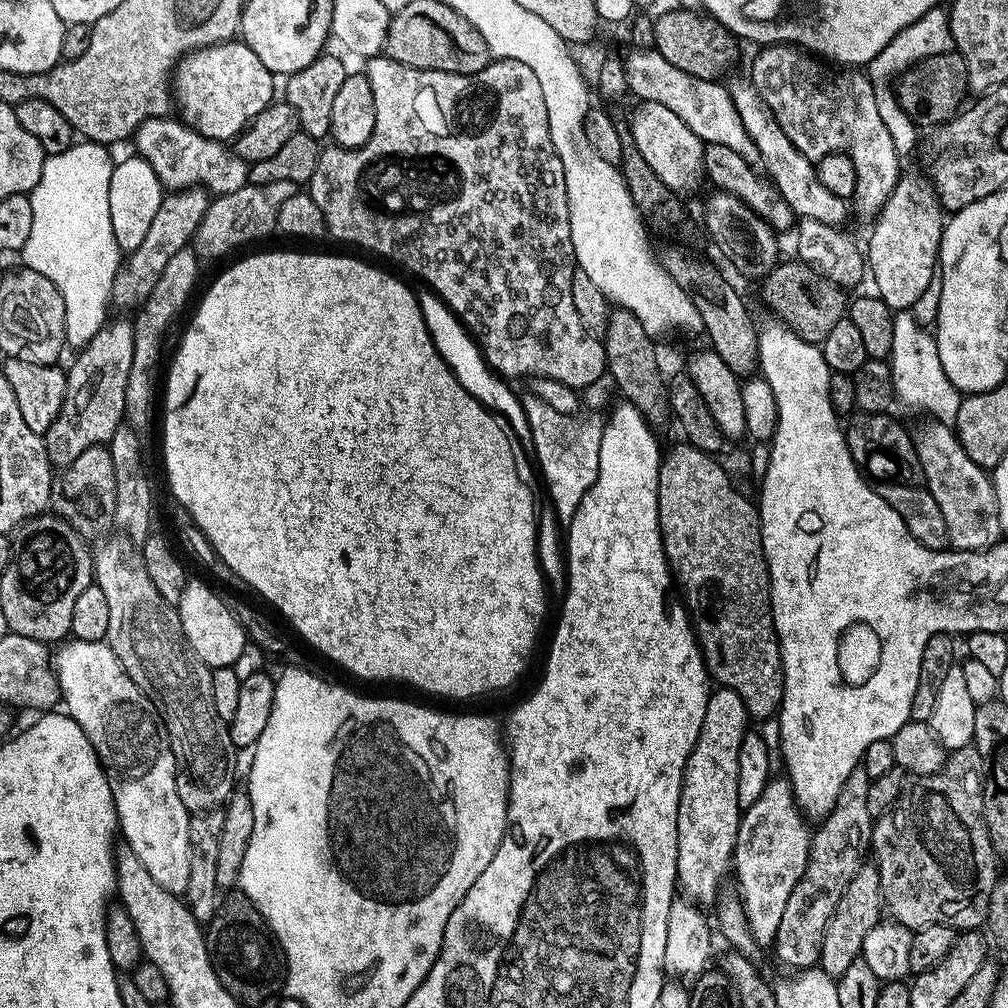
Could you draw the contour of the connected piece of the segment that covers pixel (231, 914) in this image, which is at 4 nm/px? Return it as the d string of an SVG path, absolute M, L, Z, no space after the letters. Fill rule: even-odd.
M232 890L219 901L217 912L206 924L206 939L216 977L241 1005L258 1006L281 991L286 975L284 952L246 893Z

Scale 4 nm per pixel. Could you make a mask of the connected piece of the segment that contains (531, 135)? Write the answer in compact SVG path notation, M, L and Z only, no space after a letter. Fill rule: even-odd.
M386 54L367 57L365 64L368 65L362 68L363 75L367 76L370 82L370 90L374 90L374 110L376 111L374 134L370 134L370 138L361 148L325 147L318 158L318 166L314 166L312 179L306 185L307 191L314 198L314 202L318 202L318 210L322 210L322 218L324 219L327 235L329 237L332 235L336 240L345 240L348 244L357 244L360 248L369 248L370 251L377 252L380 256L389 256L390 259L397 260L402 267L409 268L414 275L421 276L429 284L425 285L448 305L452 312L459 317L460 323L475 337L475 341L483 352L484 358L488 361L489 367L501 377L524 376L523 378L531 378L533 376L545 376L546 378L554 378L558 382L562 382L566 386L577 390L588 389L592 384L598 382L600 377L605 375L608 359L604 353L601 337L586 330L582 318L578 318L578 310L574 308L572 275L578 270L578 265L576 255L574 254L574 246L571 244L570 238L570 206L566 198L566 174L562 170L562 158L558 158L558 150L554 150L554 142L550 142L550 118L546 110L546 94L542 94L542 86L538 82L538 74L534 74L534 70L530 70L530 66L526 66L526 62L498 59L493 59L482 70L478 70L469 76L466 74L443 72L442 70L422 70L414 66L406 66Z

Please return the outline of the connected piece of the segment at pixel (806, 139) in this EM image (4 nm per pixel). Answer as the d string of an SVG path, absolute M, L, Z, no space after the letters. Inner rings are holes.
M765 45L757 52L750 79L787 138L813 163L830 153L847 154L857 171L853 209L862 218L875 219L901 178L902 158L883 125L872 80L858 70L830 67L797 45Z

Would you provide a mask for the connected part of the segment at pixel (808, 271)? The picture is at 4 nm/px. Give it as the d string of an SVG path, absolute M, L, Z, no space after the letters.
M799 258L785 259L763 277L764 304L775 319L783 320L787 328L793 328L803 340L811 344L823 345L830 329L845 319L850 303L845 289L830 278L823 276L816 268L811 268Z

